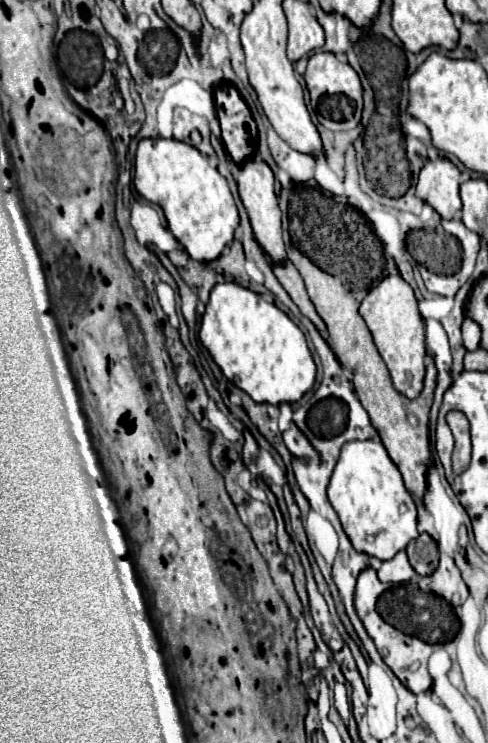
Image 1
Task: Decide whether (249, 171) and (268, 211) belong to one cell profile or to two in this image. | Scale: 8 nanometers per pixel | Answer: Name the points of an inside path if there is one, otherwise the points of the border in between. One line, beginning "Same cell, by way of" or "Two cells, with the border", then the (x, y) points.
Same cell, by way of (257, 181), (265, 201)

